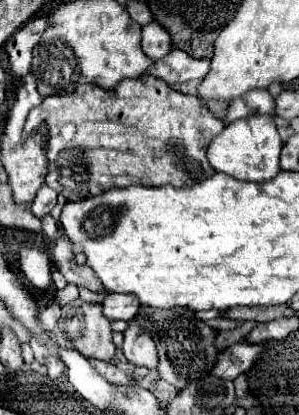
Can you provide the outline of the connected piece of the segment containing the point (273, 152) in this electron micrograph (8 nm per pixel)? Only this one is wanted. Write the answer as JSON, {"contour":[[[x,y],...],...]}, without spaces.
{"contour":[[[252,114],[248,118],[232,122],[210,142],[208,160],[216,172],[224,172],[236,180],[264,182],[280,172],[280,150],[282,140],[276,130],[274,118],[268,114]]]}

